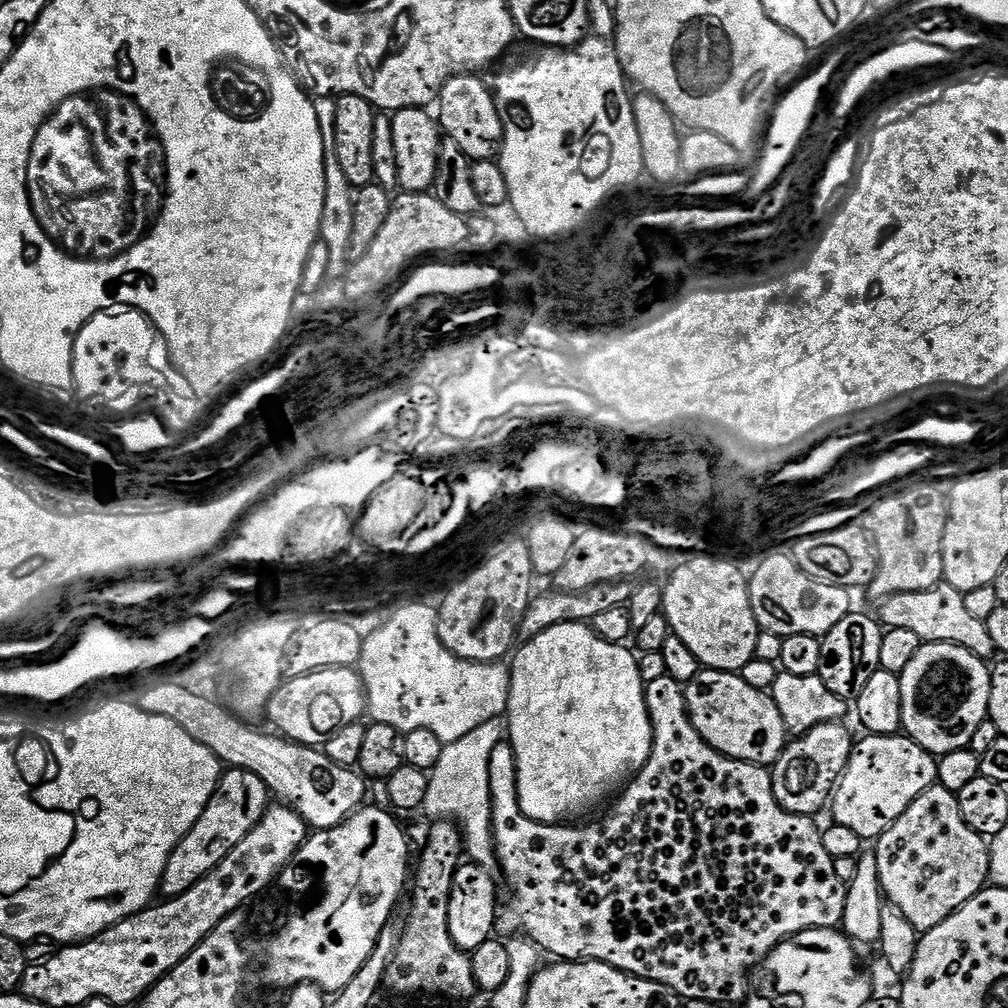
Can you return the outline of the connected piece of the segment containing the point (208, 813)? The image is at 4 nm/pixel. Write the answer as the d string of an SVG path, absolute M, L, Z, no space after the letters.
M228 768L221 775L206 810L202 810L202 818L194 822L190 834L186 834L186 838L182 838L180 845L170 854L170 862L160 879L159 895L171 898L186 894L186 890L206 878L206 874L219 866L222 858L226 858L226 854L230 854L230 850L234 850L234 846L238 846L238 842L242 842L242 838L246 838L258 822L262 822L269 807L270 793L266 782L258 778L258 774L241 768Z

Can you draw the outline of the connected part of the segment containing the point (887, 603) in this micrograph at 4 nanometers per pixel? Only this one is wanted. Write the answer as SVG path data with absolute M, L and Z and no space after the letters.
M941 582L926 590L888 596L879 601L878 608L878 619L885 629L910 630L926 644L957 644L985 662L997 655L987 623L966 611L964 593L949 584Z

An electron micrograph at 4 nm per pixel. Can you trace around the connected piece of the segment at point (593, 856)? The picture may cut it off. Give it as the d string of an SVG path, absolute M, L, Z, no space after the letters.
M659 674L659 675L660 675L660 676L656 676L656 677L654 677L654 678L653 678L653 680L652 680L652 677L651 677L651 679L649 679L649 680L648 680L648 681L647 681L647 683L645 683L645 686L644 686L644 697L645 697L645 698L646 698L646 710L647 710L647 711L648 711L648 713L649 713L649 714L650 714L650 722L651 722L651 723L652 723L652 749L651 749L651 750L650 750L650 758L649 758L649 759L648 759L648 761L647 761L647 762L646 762L646 766L642 766L642 770L641 770L641 771L640 771L640 772L639 772L639 773L638 773L638 775L637 775L637 776L633 776L633 777L632 777L632 779L631 779L631 780L629 780L629 781L628 781L628 783L627 783L627 785L626 785L626 787L625 787L625 788L624 788L624 789L623 789L623 791L621 791L621 792L620 792L620 793L619 793L619 796L620 796L620 795L621 795L621 796L620 796L620 801L618 801L618 802L617 802L617 804L616 804L616 805L614 805L614 806L613 806L613 808L612 808L612 812L608 812L608 813L606 813L606 814L605 814L605 816L604 816L604 817L602 817L602 818L601 818L601 820L600 820L600 821L598 821L598 822L597 822L597 824L588 824L588 825L586 825L586 826L585 826L585 828L576 828L576 827L580 827L580 826L569 826L569 825L568 825L568 824L543 824L543 823L542 823L542 822L534 822L534 821L533 821L533 820L531 820L531 819L530 819L530 818L526 818L526 814L522 814L522 810L521 810L521 809L520 809L520 803L519 803L519 802L518 802L518 786L517 786L517 785L516 785L516 755L515 755L515 754L514 754L514 750L513 750L513 749L512 749L512 745L511 745L511 743L508 743L508 742L502 742L502 743L501 743L501 744L499 744L499 745L498 745L498 746L494 746L494 750L490 750L490 798L491 798L491 799L492 799L492 838L493 838L493 840L495 840L495 841L496 841L496 863L497 863L497 865L498 865L498 868L499 868L499 871L501 871L501 870L502 870L502 871L504 871L504 872L505 872L505 874L506 874L506 875L508 875L508 876L509 876L509 880L508 880L508 884L509 884L509 886L510 886L510 887L512 887L512 905L510 905L510 906L509 906L509 908L508 908L508 912L509 912L509 914L510 914L510 915L512 915L512 916L504 916L504 915L501 915L501 916L500 916L500 917L499 917L499 919L497 919L497 922L496 922L496 932L497 932L497 933L499 933L499 935L500 935L500 936L501 936L501 937L504 937L504 938L516 938L516 937L519 937L519 936L520 936L520 935L521 935L521 934L523 934L523 935L524 935L524 936L525 936L525 937L527 937L527 939L529 939L529 940L531 940L531 941L532 941L532 943L533 943L533 944L535 944L535 945L536 945L536 947L537 947L537 948L539 948L539 949L540 949L540 951L541 951L541 953L544 953L544 954L547 954L547 955L548 955L548 952L549 952L549 954L550 954L550 955L552 955L552 958L555 958L555 959L556 959L556 960L557 960L557 961L560 961L560 962L575 962L575 961L577 961L577 960L597 960L597 961L598 961L598 962L602 962L602 963L603 963L603 964L609 964L609 965L610 965L610 966L614 966L614 967L615 967L615 968L617 968L617 969L618 969L618 970L622 970L622 971L623 971L623 972L629 972L629 973L630 973L630 975L632 975L632 976L637 976L637 977L638 977L638 978L646 978L646 979L647 979L647 980L653 980L653 981L654 981L654 982L658 982L658 983L659 983L659 984L661 984L661 985L662 985L662 986L663 986L663 988L665 988L665 989L666 989L666 990L667 990L667 991L668 991L668 992L669 992L669 993L672 993L672 992L677 992L677 994L678 994L678 995L680 995L680 996L681 996L681 998L682 998L682 1000L681 1000L681 1001L684 1001L684 1002L687 1002L687 1001L689 1001L689 1000L708 1000L708 1001L710 1001L710 1002L711 1002L711 1003L712 1003L712 1004L713 1004L713 1006L720 1006L720 1004L740 1004L740 1005L743 1005L743 1004L744 1004L744 1003L745 1003L745 1001L747 1001L747 999L748 999L748 994L749 994L749 991L750 991L750 984L749 984L749 981L748 981L748 980L747 980L747 979L746 979L746 977L747 977L747 976L748 976L748 975L749 975L749 973L751 973L751 972L752 972L752 971L753 971L753 969L755 969L755 967L756 967L756 965L757 965L757 964L760 964L760 963L762 963L762 962L763 962L763 961L764 961L764 959L765 959L765 958L766 958L766 957L767 957L767 956L768 956L768 955L769 955L769 954L770 954L770 950L774 950L774 949L775 949L775 948L777 948L777 946L779 946L779 944L781 944L781 942L782 942L782 941L784 941L784 940L789 940L789 939L790 939L790 937L791 937L791 936L793 936L793 935L794 935L794 934L798 934L798 933L799 933L799 932L805 932L805 931L806 931L806 930L810 930L810 929L811 929L811 928L836 928L836 927L837 927L837 925L839 925L839 924L840 924L840 923L841 923L841 921L843 921L843 919L844 919L844 907L845 907L845 906L846 906L846 894L847 894L847 893L848 893L848 890L847 890L847 887L846 887L846 885L844 885L844 884L843 884L843 882L842 882L842 881L840 881L840 879L839 879L839 878L838 878L838 873L837 873L837 872L836 872L836 871L834 871L834 860L833 860L833 859L832 859L832 856L831 856L831 855L830 855L830 854L826 854L826 846L822 846L822 838L821 838L821 837L820 837L820 834L821 834L821 831L822 831L822 828L821 828L821 825L819 825L819 826L818 826L818 825L816 825L816 824L815 824L815 823L816 823L816 822L817 822L817 821L816 821L816 820L815 820L815 819L813 819L813 817L810 817L810 816L799 816L799 815L798 815L798 814L794 814L794 813L793 813L793 812L787 812L787 810L786 810L786 809L785 809L785 808L784 808L784 807L782 807L782 806L781 806L781 805L780 805L780 803L779 803L779 802L778 802L778 801L776 801L776 799L775 799L775 798L774 798L774 790L773 790L773 789L772 789L772 773L771 773L771 771L769 771L769 769L768 769L768 768L767 768L767 767L765 767L765 765L763 765L763 764L748 764L748 763L746 763L746 762L745 762L745 760L732 760L732 759L731 759L731 758L729 758L729 757L728 757L728 756L723 756L723 755L722 755L722 753L721 753L721 752L719 752L719 751L718 751L718 750L714 750L714 749L713 749L713 748L711 748L711 747L710 747L710 746L709 746L709 744L707 744L707 743L706 743L706 741L704 741L704 739L703 739L703 738L702 738L702 734L698 734L698 730L697 730L697 729L696 729L696 728L695 728L695 727L694 727L694 725L693 725L693 724L692 724L692 719L690 719L690 718L689 718L689 717L688 717L688 703L687 703L687 702L686 702L686 700L685 700L685 698L684 698L684 689L685 689L685 685L682 685L682 684L680 684L680 683L679 683L679 682L677 682L677 680L675 680L675 679L674 679L674 678L670 678L670 677L669 677L669 676L667 676L667 675L666 675L666 674Z

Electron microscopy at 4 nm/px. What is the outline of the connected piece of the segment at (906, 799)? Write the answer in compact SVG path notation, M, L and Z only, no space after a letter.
M864 734L861 737L861 740L859 737L855 741L846 770L840 776L840 781L836 783L836 790L832 793L830 801L830 812L832 808L831 819L835 823L846 826L846 830L854 830L854 834L858 834L861 841L872 842L886 830L890 830L890 826L894 826L894 822L898 822L898 818L902 818L902 814L906 814L910 802L914 802L914 798L918 798L918 794L922 794L927 788L937 783L938 760L931 752L918 746L918 742L914 742L907 734L894 736Z

